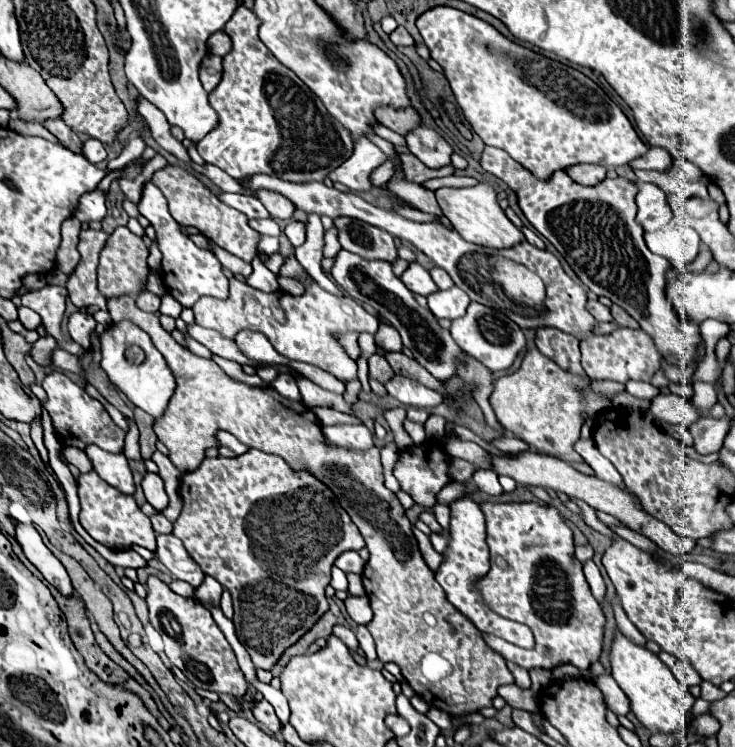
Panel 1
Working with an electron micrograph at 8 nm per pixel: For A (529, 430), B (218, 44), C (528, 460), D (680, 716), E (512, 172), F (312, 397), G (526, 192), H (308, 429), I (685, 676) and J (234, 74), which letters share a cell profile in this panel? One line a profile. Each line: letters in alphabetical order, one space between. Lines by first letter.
A
B
C
D
E G
F
H
I
J

